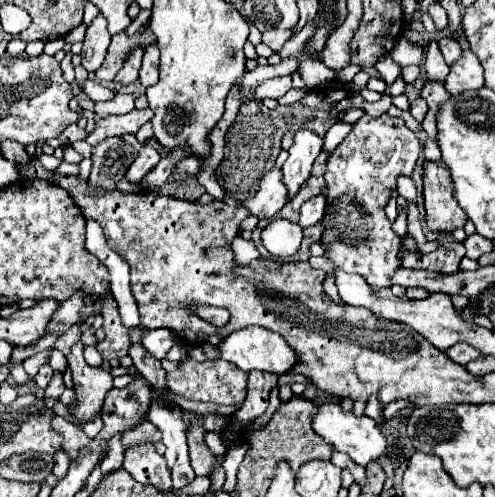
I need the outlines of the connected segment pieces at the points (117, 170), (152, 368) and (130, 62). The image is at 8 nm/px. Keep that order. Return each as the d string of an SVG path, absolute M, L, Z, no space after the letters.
M133 135L111 137L93 147L91 161L93 169L89 175L91 187L115 189L117 181L121 181L129 169L129 165L137 159L141 151L141 143Z
M133 345L131 351L129 351L129 357L133 359L135 367L145 375L145 379L147 379L153 387L157 387L157 389L167 387L167 385L165 385L165 371L163 371L161 363L159 363L157 359L153 359L141 345Z
M135 49L131 51L129 59L125 61L125 65L121 67L121 71L117 73L115 81L119 81L121 85L127 85L127 83L133 83L137 79L137 71L139 71L139 63L141 63L141 57L143 57L143 51L141 49Z

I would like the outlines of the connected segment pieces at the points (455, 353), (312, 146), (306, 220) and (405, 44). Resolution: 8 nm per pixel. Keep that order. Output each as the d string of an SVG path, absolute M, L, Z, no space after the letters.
M457 343L457 345L453 345L453 347L447 349L447 355L449 355L451 361L455 361L455 363L459 363L459 365L467 365L469 361L473 361L473 359L479 357L479 351L475 351L475 349L473 349L471 345L467 345L467 343Z
M305 129L295 135L295 141L289 149L289 157L281 167L283 185L287 187L287 199L293 199L299 193L301 185L309 179L311 165L321 153L321 147L323 147L323 139L313 131Z
M317 195L309 201L303 203L301 207L301 219L299 219L299 227L309 227L309 225L315 225L323 219L323 213L325 213L325 195Z
M405 37L399 39L399 43L395 43L395 51L391 51L391 59L401 65L421 65L423 63L423 49L419 45L409 43Z

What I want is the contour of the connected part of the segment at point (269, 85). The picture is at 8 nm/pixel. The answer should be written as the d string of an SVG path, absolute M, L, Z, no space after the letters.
M275 77L271 81L263 81L259 85L259 89L255 91L257 101L263 101L267 97L271 99L279 99L281 95L285 95L291 89L291 77Z

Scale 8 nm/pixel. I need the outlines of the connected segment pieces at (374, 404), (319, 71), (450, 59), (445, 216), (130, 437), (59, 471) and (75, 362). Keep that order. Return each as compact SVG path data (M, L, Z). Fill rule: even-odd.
M377 395L369 397L367 407L365 407L365 415L367 415L367 417L371 417L371 419L375 419L375 423L377 423L377 425L381 425L381 423L385 421L385 417L383 417L383 407L381 407L381 403L379 403L379 397L377 397Z
M303 59L303 63L299 65L299 73L307 85L315 85L315 87L321 85L323 81L335 79L335 75L337 75L329 67L325 67L323 63L319 63L315 59Z
M443 37L443 39L439 39L439 51L443 53L445 63L451 65L451 63L455 63L455 59L459 59L461 47L453 37Z
M439 161L423 163L423 199L425 199L425 221L431 231L449 231L451 233L465 225L467 215L459 207L459 203L455 203L455 197L451 195L451 179L447 179L447 167L443 167L443 163L439 163Z
M143 421L143 423L135 425L133 429L125 431L125 433L123 433L123 439L121 439L121 443L123 443L123 449L127 449L127 447L131 447L131 445L147 443L147 441L151 441L151 443L155 443L155 441L161 441L161 435L159 435L159 431L155 431L155 427L153 427L151 423L147 423L147 421Z
M59 451L59 455L55 455L55 467L53 467L53 475L57 477L57 481L61 481L67 475L69 469L69 459L63 451Z
M77 341L69 355L67 363L71 367L71 375L75 381L75 393L77 393L77 405L69 407L69 411L81 421L89 421L93 415L101 411L105 395L113 389L113 377L103 367L91 367L83 359L83 343Z

